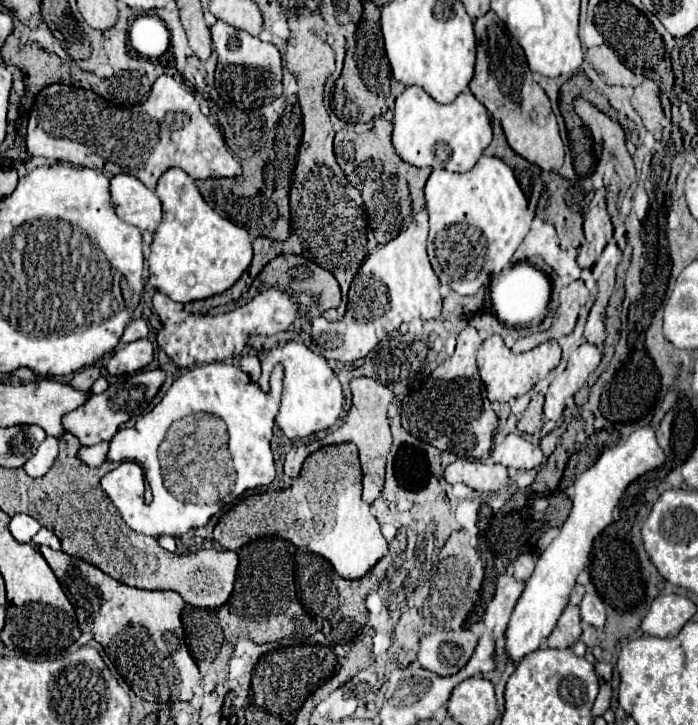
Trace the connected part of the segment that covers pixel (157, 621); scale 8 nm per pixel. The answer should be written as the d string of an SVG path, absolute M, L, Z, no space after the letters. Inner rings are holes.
M40 546L40 552L74 606L80 630L92 632L94 640L102 644L106 656L136 696L148 702L190 700L194 696L192 688L200 680L200 672L196 662L190 658L184 640L180 616L186 602L176 592L130 588L96 566L72 558L62 550Z

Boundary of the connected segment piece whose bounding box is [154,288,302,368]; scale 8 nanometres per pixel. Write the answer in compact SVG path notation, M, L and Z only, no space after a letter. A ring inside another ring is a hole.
M268 288L254 296L248 304L218 316L188 314L180 302L174 302L160 292L156 292L154 296L154 310L162 320L162 330L156 338L158 346L164 348L164 352L176 366L190 368L200 362L220 362L230 356L240 356L250 334L272 336L288 330L290 324L298 318L302 306L294 302L294 296L280 292L278 288Z

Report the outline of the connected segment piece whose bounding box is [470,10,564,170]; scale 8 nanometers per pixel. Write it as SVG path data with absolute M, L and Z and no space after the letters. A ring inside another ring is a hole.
M492 10L474 20L474 30L480 56L476 56L476 72L470 82L472 94L488 108L494 118L500 120L506 140L514 152L542 170L558 170L564 162L564 144L558 132L558 122L550 108L548 96L532 80L524 50L506 32L504 22Z

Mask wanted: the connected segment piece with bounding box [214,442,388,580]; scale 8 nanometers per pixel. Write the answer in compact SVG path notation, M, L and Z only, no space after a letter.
M352 442L324 446L306 458L294 486L290 486L288 490L248 496L240 504L236 504L230 512L226 512L220 518L218 526L214 528L214 540L222 544L222 548L226 550L236 550L260 536L280 536L284 540L290 540L298 548L306 548L314 554L324 556L342 578L358 580L388 552L388 542L380 534L380 524L372 516L370 506L362 502L360 496L362 496L362 470L358 460L358 448Z

